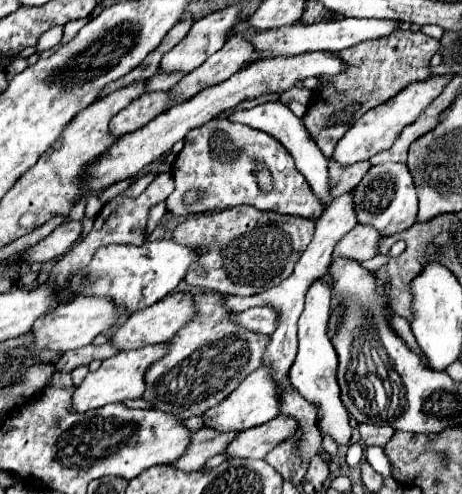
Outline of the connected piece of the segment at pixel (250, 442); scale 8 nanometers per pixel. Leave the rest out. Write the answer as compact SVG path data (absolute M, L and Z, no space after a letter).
M278 415L276 419L242 431L226 449L230 457L250 457L264 459L276 445L284 443L298 431L298 421L288 415Z

